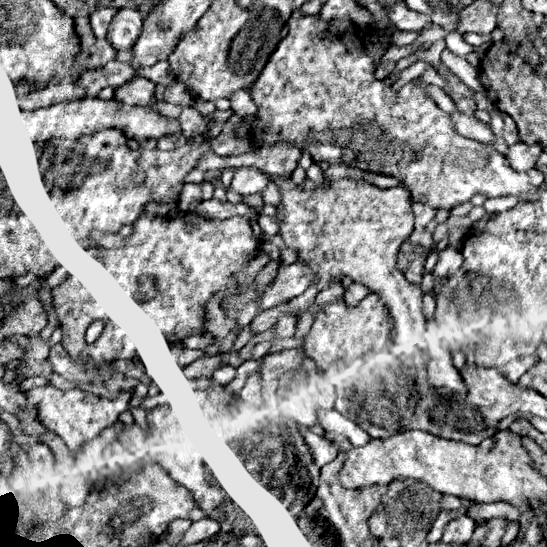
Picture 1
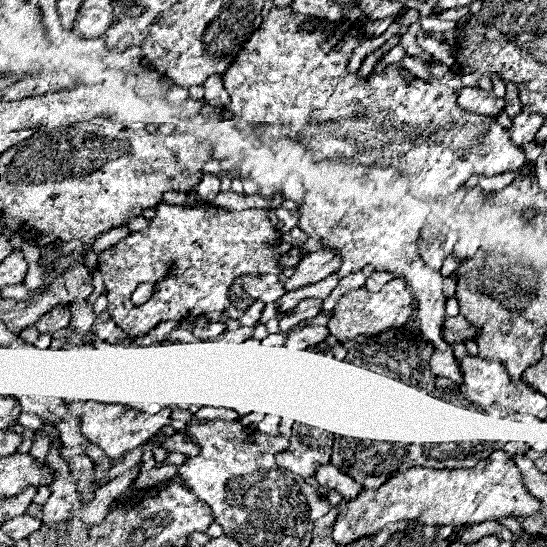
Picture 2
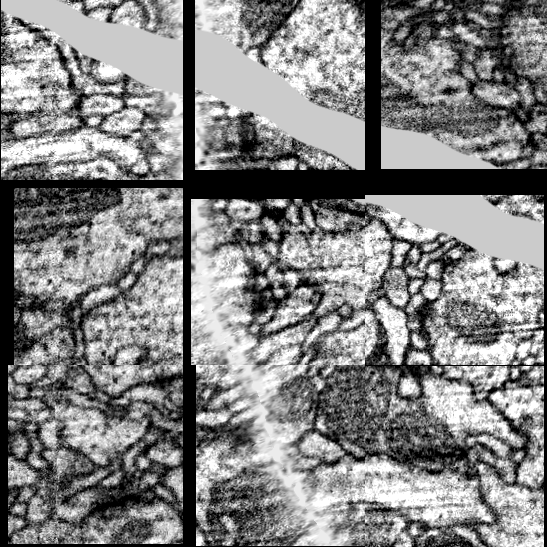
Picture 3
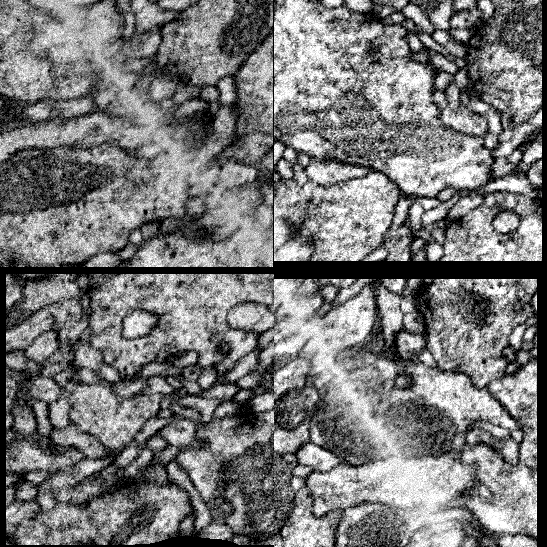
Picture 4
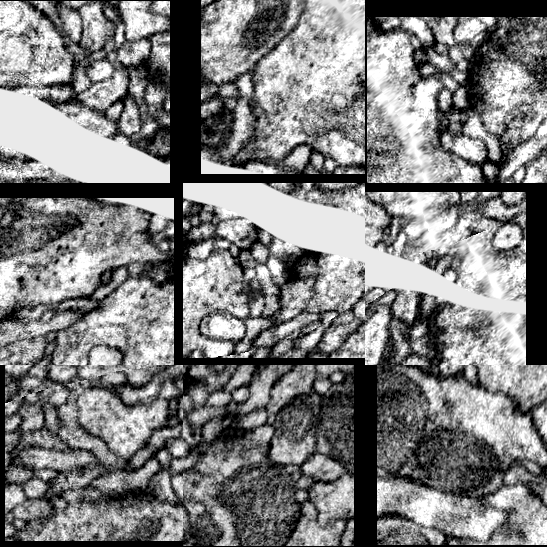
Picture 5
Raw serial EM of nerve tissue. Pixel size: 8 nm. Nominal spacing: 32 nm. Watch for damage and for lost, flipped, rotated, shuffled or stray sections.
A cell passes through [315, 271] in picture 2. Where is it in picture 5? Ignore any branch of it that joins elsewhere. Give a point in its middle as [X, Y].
[294, 295]

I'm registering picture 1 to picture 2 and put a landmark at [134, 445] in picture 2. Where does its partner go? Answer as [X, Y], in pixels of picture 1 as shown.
[92, 436]

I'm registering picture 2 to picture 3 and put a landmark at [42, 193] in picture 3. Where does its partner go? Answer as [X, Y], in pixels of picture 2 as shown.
[56, 142]

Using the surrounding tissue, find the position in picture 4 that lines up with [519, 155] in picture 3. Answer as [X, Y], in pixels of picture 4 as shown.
[483, 180]

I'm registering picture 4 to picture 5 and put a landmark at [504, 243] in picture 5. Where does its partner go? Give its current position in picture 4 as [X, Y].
[502, 228]

